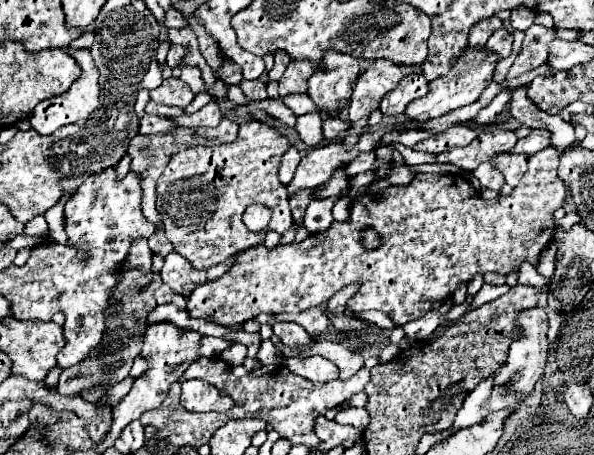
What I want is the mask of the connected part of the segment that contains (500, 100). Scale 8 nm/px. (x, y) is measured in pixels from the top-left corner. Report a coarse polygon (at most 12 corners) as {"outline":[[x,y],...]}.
{"outline":[[501,93],[477,113],[477,125],[493,125],[507,105],[509,93]]}

